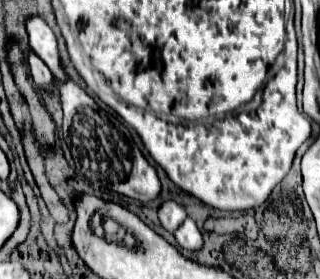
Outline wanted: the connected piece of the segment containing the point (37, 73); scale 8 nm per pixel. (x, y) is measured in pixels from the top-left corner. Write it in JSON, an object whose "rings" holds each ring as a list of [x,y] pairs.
{"rings":[[[33,50],[29,52],[27,60],[29,60],[29,70],[31,70],[31,76],[35,80],[35,86],[43,88],[43,90],[49,90],[53,74],[47,70],[47,66],[41,62],[41,58],[37,58],[37,54]]]}

